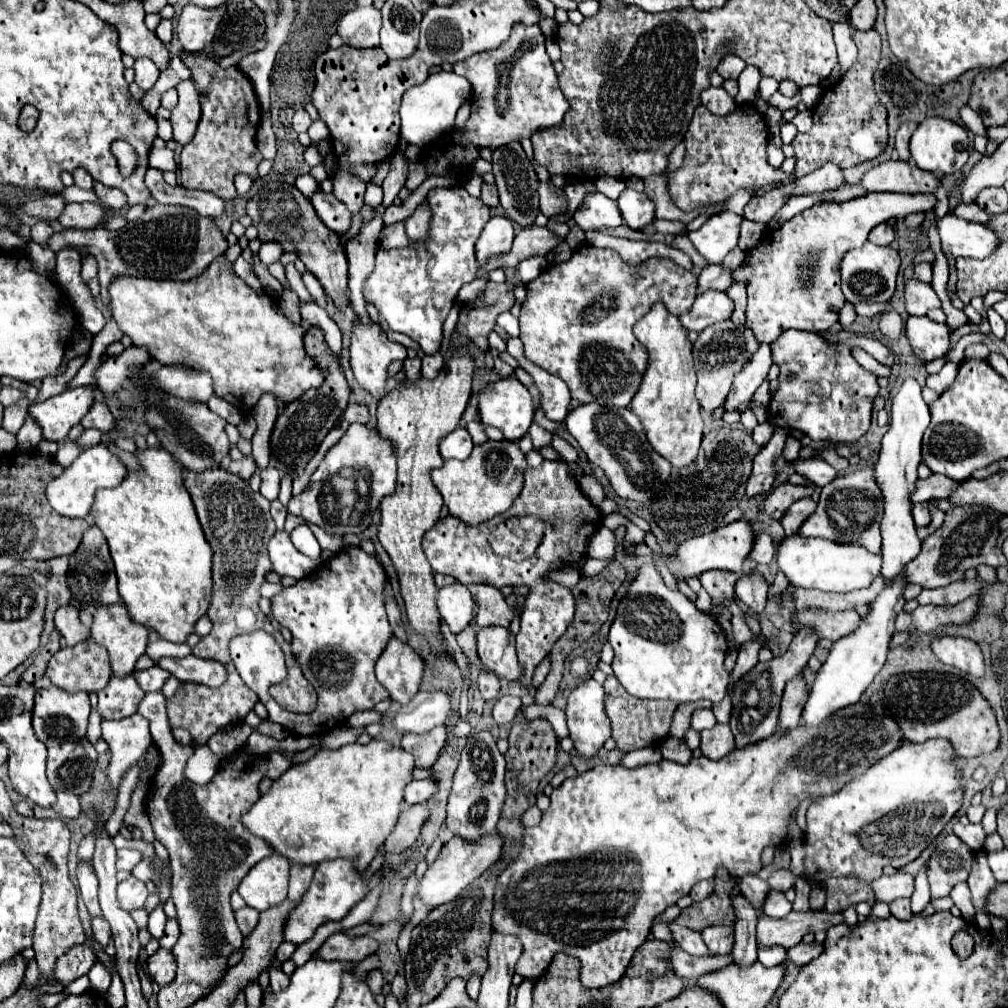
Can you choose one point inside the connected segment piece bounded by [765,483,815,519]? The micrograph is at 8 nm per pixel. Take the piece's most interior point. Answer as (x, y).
(784, 496)

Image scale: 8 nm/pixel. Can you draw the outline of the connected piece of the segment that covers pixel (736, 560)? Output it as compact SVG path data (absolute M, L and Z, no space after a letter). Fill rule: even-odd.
M739 519L739 521L727 523L711 533L705 533L701 537L689 539L677 549L677 553L675 553L677 559L673 563L669 563L669 569L675 577L681 577L681 579L699 577L707 569L727 569L727 571L741 573L743 561L747 559L747 555L751 553L751 547L753 547L753 533L755 531L753 531L751 523L745 519Z

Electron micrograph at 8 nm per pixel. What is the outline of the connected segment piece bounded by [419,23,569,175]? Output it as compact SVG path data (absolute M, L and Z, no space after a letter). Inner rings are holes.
M521 23L515 25L511 31L511 37L505 43L501 43L501 47L475 53L473 57L455 63L453 71L457 75L463 75L467 81L471 81L471 85L475 89L471 117L467 119L467 123L461 131L453 129L451 133L441 137L441 141L433 141L433 145L427 145L421 151L419 163L425 165L427 175L451 175L453 171L461 173L463 169L469 169L473 165L473 161L477 161L481 157L479 155L481 149L493 151L493 149L507 145L509 141L521 141L523 137L531 137L533 133L537 133L541 129L555 127L563 121L563 115L569 111L569 101L565 99L565 95L561 93L561 89L557 85L557 73L553 69L553 61L545 53L545 37L543 37L539 25L531 25L531 27L521 25ZM497 99L505 99L505 107L503 105L499 107Z

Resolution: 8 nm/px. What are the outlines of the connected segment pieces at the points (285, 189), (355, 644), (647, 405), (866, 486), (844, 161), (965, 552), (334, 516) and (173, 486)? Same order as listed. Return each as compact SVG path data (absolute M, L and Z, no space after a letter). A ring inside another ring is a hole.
M269 181L255 197L249 199L247 215L251 215L253 225L259 227L261 241L273 239L279 241L287 253L297 251L307 271L311 271L321 281L325 293L331 297L335 307L341 311L349 307L347 257L341 245L341 237L331 229L327 229L325 225L321 225L321 219L317 217L313 205L309 203L307 197L303 197L303 193L297 187L287 185L283 181Z
M343 547L335 557L327 559L327 561L325 561L319 569L315 569L309 577L299 579L295 585L285 587L281 593L277 593L275 597L271 597L271 617L273 617L281 627L287 627L287 629L291 631L291 635L293 635L291 651L293 651L295 659L299 661L303 673L305 673L305 679L307 679L307 681L321 681L321 689L317 689L317 697L319 697L319 701L317 701L317 709L315 709L313 713L307 713L307 715L297 715L297 713L283 711L283 709L279 707L277 701L261 701L261 703L267 707L267 711L269 711L269 721L279 723L283 729L287 729L287 731L291 731L291 733L297 733L297 735L323 735L323 733L331 731L333 727L341 725L343 721L347 721L355 711L361 711L361 709L373 709L379 701L387 699L389 693L387 693L387 691L383 689L383 685L375 679L375 671L373 671L373 669L375 669L375 663L377 663L377 659L379 659L379 655L383 653L385 645L389 643L389 637L393 637L393 633L391 633L391 625L389 625L389 621L387 621L387 613L385 613L385 593L387 593L387 573L385 573L383 565L377 561L377 557L365 553L361 547Z
M663 303L653 309L635 325L635 337L649 351L649 367L637 395L631 401L631 411L643 421L645 433L653 449L663 455L673 467L689 465L699 451L703 437L701 407L695 399L695 365L687 329L681 327L679 317L671 315Z
M873 469L839 475L833 483L821 489L817 511L803 523L803 537L825 537L835 543L859 543L871 553L881 551L879 523L883 517L883 495L873 479Z
M875 29L855 31L853 41L859 49L857 61L845 77L823 91L823 99L813 109L813 127L809 133L797 135L795 149L795 177L803 177L825 163L835 163L841 169L875 159L887 147L887 113L873 91L873 71L879 63L881 37Z
M973 505L973 509L949 507L943 525L923 541L919 555L909 561L905 571L907 583L917 583L925 589L935 589L945 587L953 581L961 581L969 569L977 569L979 565L1005 565L1005 555L997 547L997 539L1001 533L1001 517L1003 513L997 513L995 509L985 509L983 505Z
M351 423L347 433L341 437L341 441L327 451L325 459L311 475L311 481L303 489L303 493L291 497L289 513L303 517L305 521L325 529L327 533L361 535L371 525L373 511L379 507L381 499L393 493L397 479L395 457L397 455L393 453L393 445L389 445L389 441L385 441L377 433L377 429L373 429L371 425ZM345 467L355 469L353 481L337 479L341 469ZM357 469L361 469L361 475L357 475Z
M155 449L137 451L137 459L143 465L143 471L129 473L123 483L113 489L97 491L91 515L107 537L119 581L119 595L127 607L131 621L157 631L161 639L185 643L185 639L195 631L197 619L203 617L209 609L213 587L213 549L205 541L201 523L197 521L197 513L193 509L193 501L183 485L181 467L177 461L167 451Z

